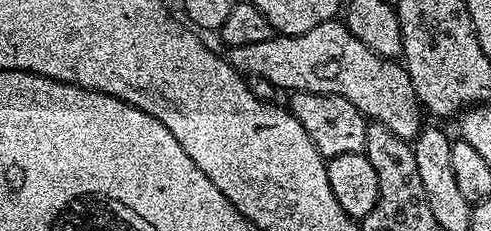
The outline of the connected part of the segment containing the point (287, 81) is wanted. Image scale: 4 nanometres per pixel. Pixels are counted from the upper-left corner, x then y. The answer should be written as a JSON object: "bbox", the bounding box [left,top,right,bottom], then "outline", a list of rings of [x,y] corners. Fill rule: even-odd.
{"bbox":[229,20,424,139],"outline":[[[341,20],[320,23],[320,27],[312,27],[312,31],[304,31],[295,37],[275,35],[264,39],[264,43],[248,43],[235,45],[229,50],[230,66],[239,73],[259,76],[272,83],[278,91],[297,91],[300,93],[331,93],[348,99],[371,122],[388,127],[396,135],[413,139],[424,127],[424,110],[418,103],[418,97],[412,87],[412,79],[406,74],[405,64],[397,60],[382,57],[353,35],[349,27]]]}

